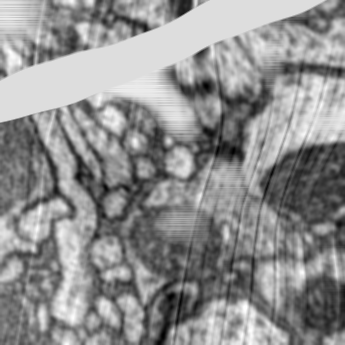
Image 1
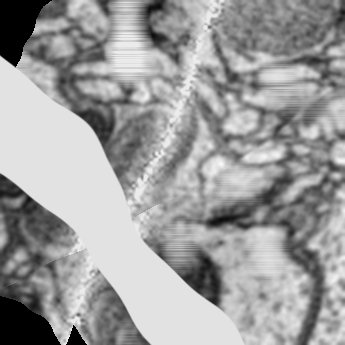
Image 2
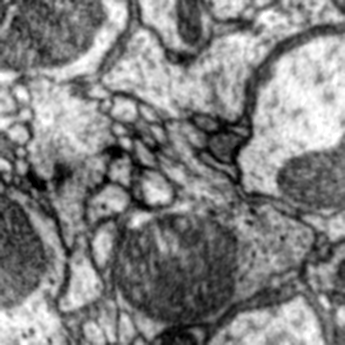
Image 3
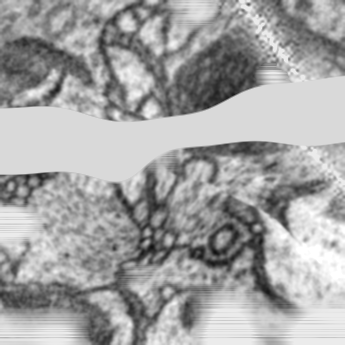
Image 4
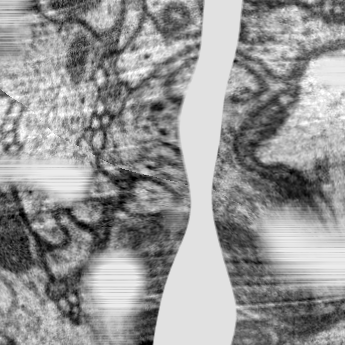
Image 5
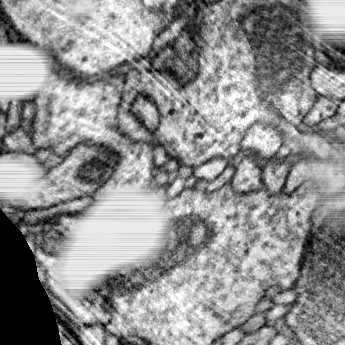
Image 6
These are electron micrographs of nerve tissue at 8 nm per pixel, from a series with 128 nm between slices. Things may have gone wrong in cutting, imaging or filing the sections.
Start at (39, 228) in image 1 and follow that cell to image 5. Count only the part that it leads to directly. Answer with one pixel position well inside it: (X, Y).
(66, 263)

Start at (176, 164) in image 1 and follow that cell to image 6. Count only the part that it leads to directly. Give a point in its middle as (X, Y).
(264, 139)

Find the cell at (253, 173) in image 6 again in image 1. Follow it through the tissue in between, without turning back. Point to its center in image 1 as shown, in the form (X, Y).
(108, 147)

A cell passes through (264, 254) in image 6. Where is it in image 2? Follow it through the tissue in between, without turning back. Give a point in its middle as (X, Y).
(342, 108)

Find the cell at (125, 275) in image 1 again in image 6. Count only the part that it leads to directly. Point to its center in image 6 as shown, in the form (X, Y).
(325, 106)

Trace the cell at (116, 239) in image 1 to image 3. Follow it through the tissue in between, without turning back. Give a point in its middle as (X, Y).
(108, 313)

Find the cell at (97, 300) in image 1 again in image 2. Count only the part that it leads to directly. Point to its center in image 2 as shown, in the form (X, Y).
(101, 67)

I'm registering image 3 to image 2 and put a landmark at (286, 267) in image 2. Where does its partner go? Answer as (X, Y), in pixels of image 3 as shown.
(247, 126)

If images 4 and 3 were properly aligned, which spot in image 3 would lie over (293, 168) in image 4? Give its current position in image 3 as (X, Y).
(246, 209)

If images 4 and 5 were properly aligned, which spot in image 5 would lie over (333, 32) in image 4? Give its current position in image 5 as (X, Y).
(335, 332)

